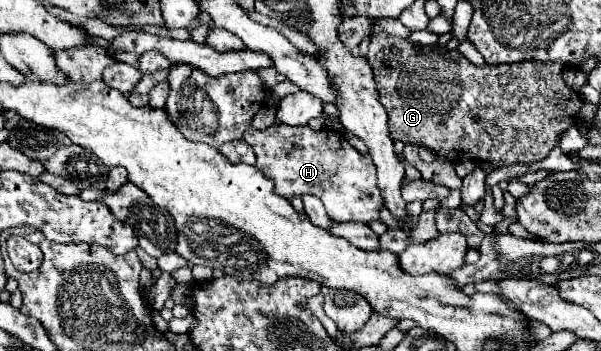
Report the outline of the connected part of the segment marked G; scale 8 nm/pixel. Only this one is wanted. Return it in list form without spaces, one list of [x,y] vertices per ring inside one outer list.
[[[374,33],[370,37],[370,51],[368,51],[368,61],[374,69],[374,79],[378,83],[378,93],[380,93],[380,103],[386,107],[388,117],[390,117],[390,135],[392,139],[400,139],[404,143],[412,143],[412,145],[422,145],[428,147],[430,151],[434,151],[438,157],[446,157],[450,161],[486,161],[490,165],[496,167],[508,167],[508,165],[530,165],[536,161],[542,161],[558,143],[558,137],[562,137],[566,133],[568,127],[580,123],[580,107],[584,105],[582,95],[574,89],[568,89],[564,79],[562,79],[562,69],[564,63],[560,61],[522,61],[522,63],[512,63],[512,65],[484,65],[484,67],[476,67],[472,65],[460,51],[450,51],[446,45],[416,45],[408,39],[400,39],[400,37],[392,37],[388,33]]]

